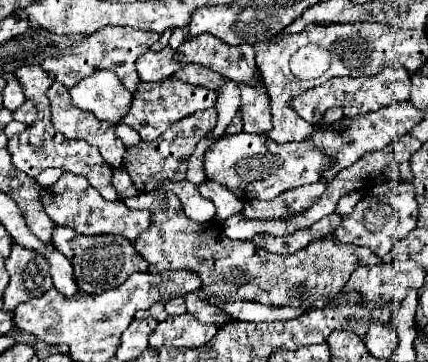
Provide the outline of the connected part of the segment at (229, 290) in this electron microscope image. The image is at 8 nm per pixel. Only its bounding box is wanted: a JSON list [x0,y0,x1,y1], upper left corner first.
[124,192,382,306]

